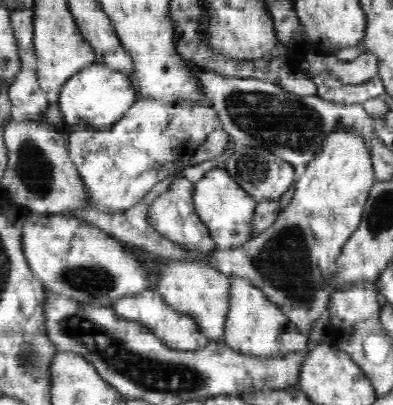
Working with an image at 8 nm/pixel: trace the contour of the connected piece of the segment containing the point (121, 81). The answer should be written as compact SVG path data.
M94 64L73 75L60 88L58 107L66 129L109 130L139 99L135 81L119 71Z

